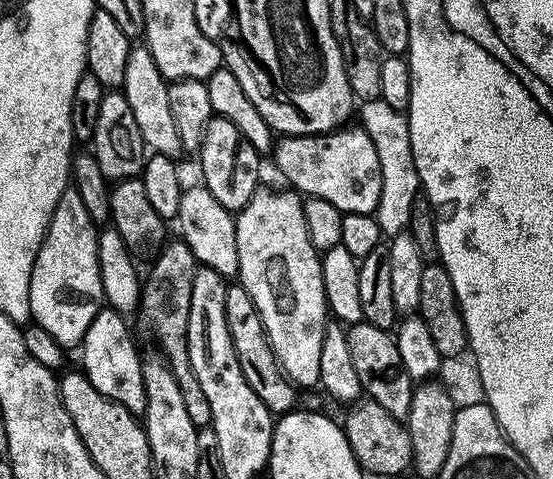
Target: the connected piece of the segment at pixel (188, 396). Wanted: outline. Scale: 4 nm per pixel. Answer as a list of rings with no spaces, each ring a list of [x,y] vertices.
[[[179,237],[170,239],[159,248],[161,249],[160,256],[157,257],[150,271],[150,277],[146,277],[143,282],[138,311],[139,314],[142,313],[143,319],[156,333],[156,339],[161,347],[159,350],[170,365],[174,379],[178,381],[186,413],[189,414],[190,421],[194,422],[199,429],[209,426],[212,418],[210,417],[210,405],[207,404],[202,385],[199,384],[193,366],[190,365],[188,347],[191,290],[194,287],[198,264],[194,253],[190,253],[190,245],[186,245]]]

